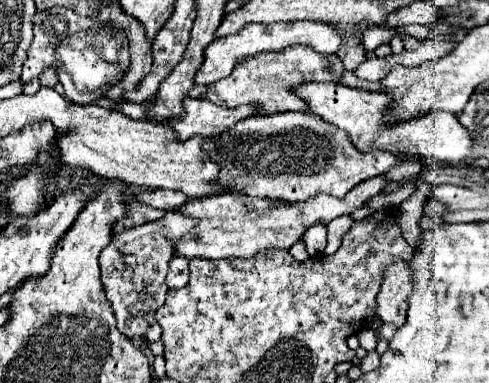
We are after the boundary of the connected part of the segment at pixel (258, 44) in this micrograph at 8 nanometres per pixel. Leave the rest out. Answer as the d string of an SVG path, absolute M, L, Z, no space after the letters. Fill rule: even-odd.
M277 22L277 24L247 24L243 26L237 34L225 36L225 38L217 38L213 40L207 48L205 48L205 62L199 68L195 80L197 84L213 84L225 76L231 74L231 70L247 60L247 58L255 58L257 54L263 52L277 52L277 50L285 50L289 46L295 44L303 44L303 46L311 46L317 52L337 52L339 46L343 44L343 36L339 34L339 30L333 24L325 24L325 22Z

